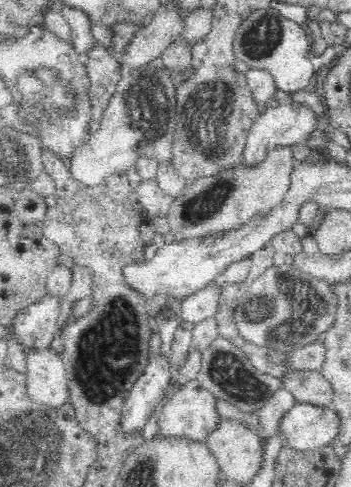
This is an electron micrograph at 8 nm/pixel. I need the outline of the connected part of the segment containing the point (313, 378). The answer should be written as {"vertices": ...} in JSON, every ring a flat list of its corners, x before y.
{"vertices":[[290,371,282,381,282,385,291,392,296,401,316,406,331,406,334,391,331,382,316,371]]}

